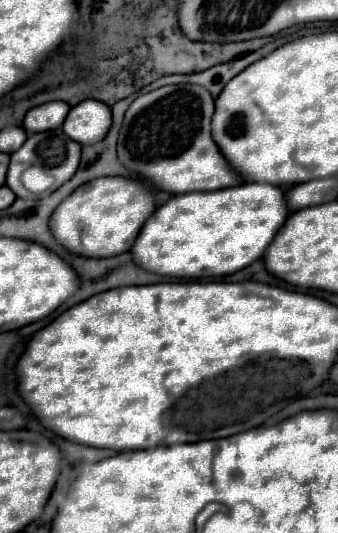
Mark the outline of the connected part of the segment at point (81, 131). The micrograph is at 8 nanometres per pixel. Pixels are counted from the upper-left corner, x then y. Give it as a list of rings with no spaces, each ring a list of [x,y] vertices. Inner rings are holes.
[[[85,100],[73,106],[63,122],[63,130],[69,138],[81,146],[95,144],[105,138],[111,126],[111,110],[99,100]]]

